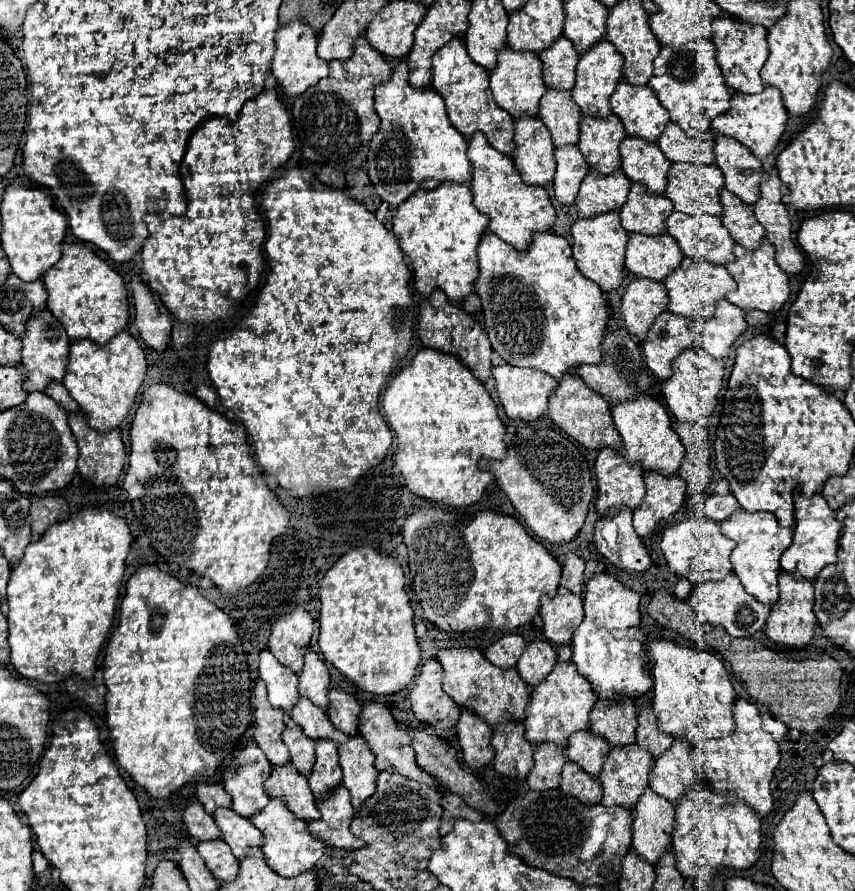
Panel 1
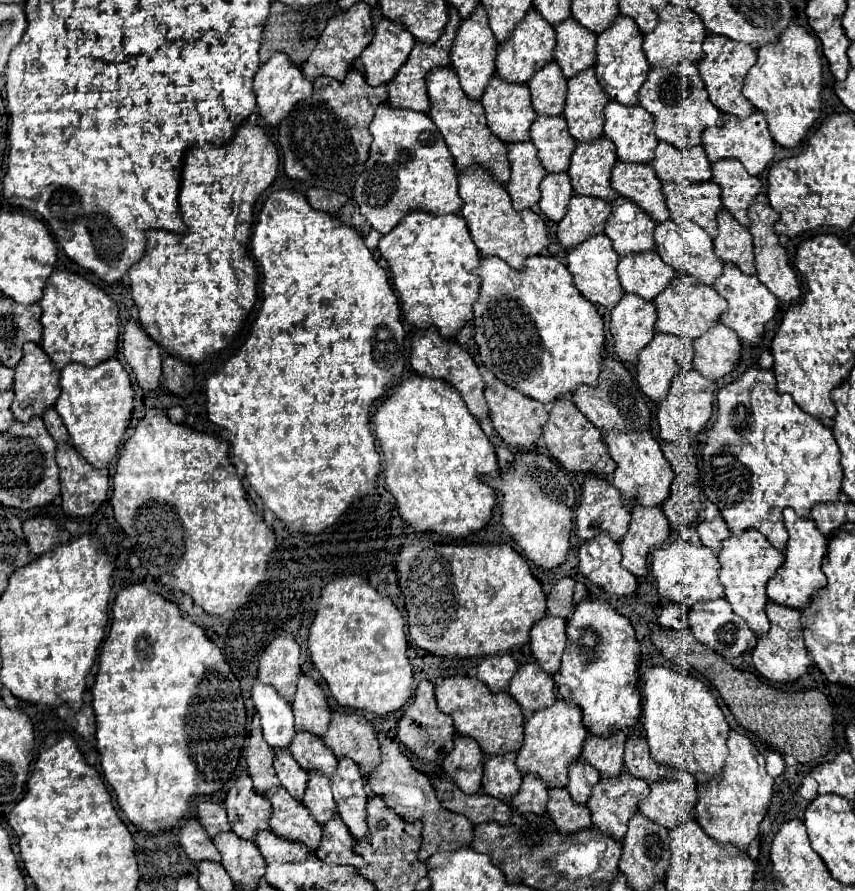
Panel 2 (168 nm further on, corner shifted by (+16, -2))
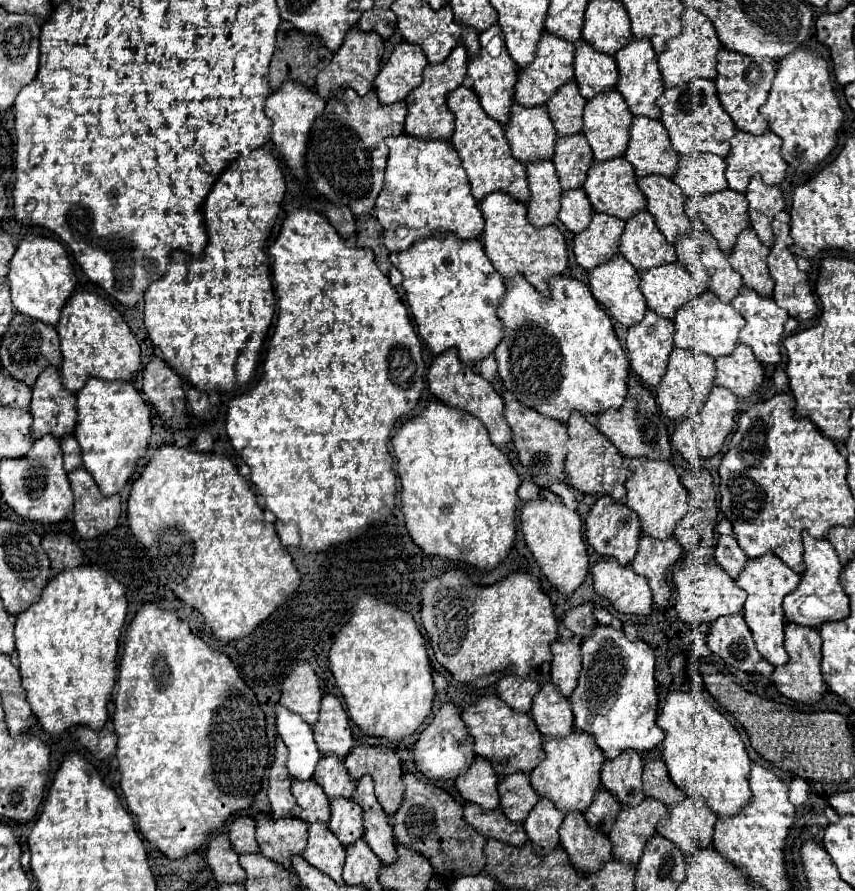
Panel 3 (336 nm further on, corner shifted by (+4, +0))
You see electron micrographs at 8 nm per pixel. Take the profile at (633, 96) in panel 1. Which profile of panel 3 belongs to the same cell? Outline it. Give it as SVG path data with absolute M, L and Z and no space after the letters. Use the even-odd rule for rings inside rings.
M642 115L632 117L630 141L624 157L632 163L638 177L650 173L672 177L678 169L678 153L668 141L668 131L658 119Z

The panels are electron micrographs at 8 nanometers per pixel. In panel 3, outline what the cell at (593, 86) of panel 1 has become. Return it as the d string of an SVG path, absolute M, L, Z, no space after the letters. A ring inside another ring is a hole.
M612 89L612 91L602 91L600 95L594 95L592 99L586 101L584 107L584 135L594 151L594 157L600 161L624 155L626 151L626 143L628 143L628 127L632 121L632 113L624 101L624 97Z

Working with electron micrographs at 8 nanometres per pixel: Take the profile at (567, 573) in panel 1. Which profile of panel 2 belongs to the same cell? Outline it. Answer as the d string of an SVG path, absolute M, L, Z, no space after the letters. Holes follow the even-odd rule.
M570 577L560 579L554 585L554 589L548 595L548 615L560 617L560 619L570 619L572 617L572 611L574 611L574 601L572 601L574 585L576 583Z

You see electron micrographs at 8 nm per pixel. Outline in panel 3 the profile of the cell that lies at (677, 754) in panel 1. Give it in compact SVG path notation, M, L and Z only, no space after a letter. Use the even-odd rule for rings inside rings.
M686 797L678 805L672 805L668 813L670 817L658 823L658 835L676 843L686 855L712 845L716 813L702 799Z

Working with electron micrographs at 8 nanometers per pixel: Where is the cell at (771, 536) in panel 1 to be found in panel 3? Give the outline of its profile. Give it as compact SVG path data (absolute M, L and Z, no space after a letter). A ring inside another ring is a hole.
M764 553L760 557L748 559L742 573L736 577L736 585L742 587L748 597L744 603L744 619L754 635L756 647L760 655L772 663L772 665L782 665L788 661L786 651L784 651L784 611L782 611L782 599L796 589L800 583L800 575L794 573L778 555L774 553Z

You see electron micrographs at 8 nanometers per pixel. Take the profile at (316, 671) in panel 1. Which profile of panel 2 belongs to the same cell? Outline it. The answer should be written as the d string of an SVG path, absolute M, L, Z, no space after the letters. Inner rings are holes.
M300 675L292 711L296 717L296 731L308 731L322 737L328 729L332 711L326 703L324 691L308 675Z

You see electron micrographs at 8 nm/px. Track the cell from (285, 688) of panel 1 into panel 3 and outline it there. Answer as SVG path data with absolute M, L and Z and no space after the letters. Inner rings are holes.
M280 703L274 705L276 731L288 747L288 771L290 777L310 779L314 775L316 761L320 759L320 751L314 743L310 725L296 713L288 711Z

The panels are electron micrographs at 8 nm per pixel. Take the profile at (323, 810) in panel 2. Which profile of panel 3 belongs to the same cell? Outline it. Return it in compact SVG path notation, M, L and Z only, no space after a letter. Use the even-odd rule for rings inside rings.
M336 797L336 799L330 799L330 811L332 811L332 817L328 821L328 829L336 833L342 845L350 845L358 837L362 837L364 825L362 825L360 805L356 805L350 799Z

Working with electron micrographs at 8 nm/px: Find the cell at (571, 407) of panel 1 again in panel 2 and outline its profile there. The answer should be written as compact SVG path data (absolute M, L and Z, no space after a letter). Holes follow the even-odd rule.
M558 399L552 403L550 419L544 425L542 441L546 443L546 449L550 455L564 467L566 473L594 473L604 479L610 479L616 471L616 463L608 457L606 443L600 435L600 431L576 409L576 405L570 399Z

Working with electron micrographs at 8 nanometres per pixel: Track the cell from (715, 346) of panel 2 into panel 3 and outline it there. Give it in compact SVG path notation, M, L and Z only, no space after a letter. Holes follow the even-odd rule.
M738 343L730 355L716 357L716 385L724 385L738 397L752 395L764 379L762 363L754 357L752 349Z

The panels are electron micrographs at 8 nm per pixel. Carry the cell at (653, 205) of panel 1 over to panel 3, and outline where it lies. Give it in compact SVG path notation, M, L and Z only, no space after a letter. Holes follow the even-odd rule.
M638 211L626 221L626 229L620 237L620 253L624 253L638 273L676 259L674 247L666 241L648 211Z

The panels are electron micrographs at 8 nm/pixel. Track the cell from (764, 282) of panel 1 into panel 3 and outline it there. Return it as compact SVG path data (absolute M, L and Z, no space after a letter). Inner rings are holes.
M742 285L738 295L732 301L732 307L744 317L746 325L740 331L740 341L744 345L750 345L754 349L756 359L760 359L760 363L768 363L768 365L776 365L780 361L780 339L784 333L784 323L788 321L788 313L786 309L778 307L774 297L762 297L758 295L754 289Z

